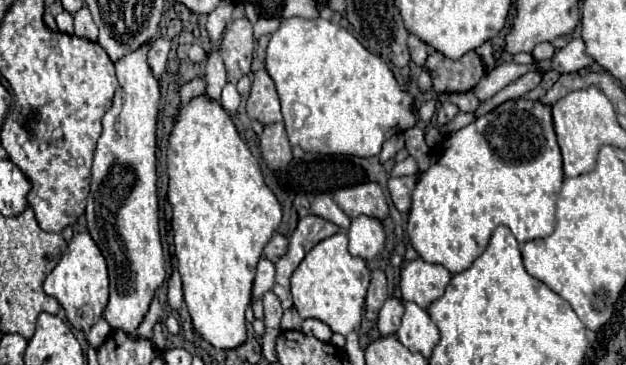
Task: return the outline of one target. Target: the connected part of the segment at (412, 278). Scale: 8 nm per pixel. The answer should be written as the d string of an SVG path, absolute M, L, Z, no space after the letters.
M417 258L407 262L407 266L401 270L399 288L403 300L411 300L421 308L427 308L433 300L443 296L449 280L451 272L447 268Z

